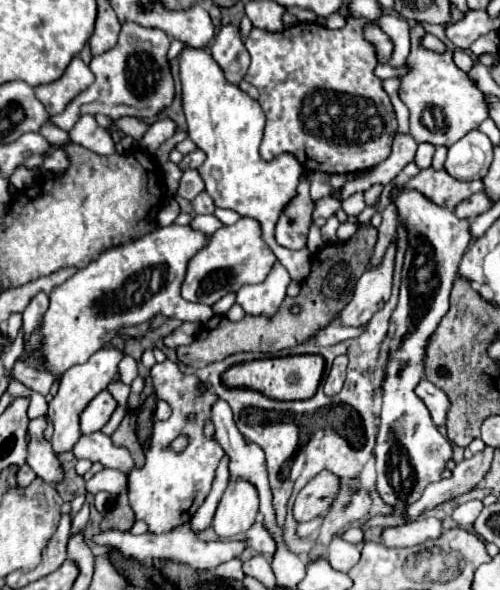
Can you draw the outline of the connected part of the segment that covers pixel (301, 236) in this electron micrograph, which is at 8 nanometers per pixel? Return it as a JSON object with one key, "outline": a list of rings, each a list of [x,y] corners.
{"outline":[[[310,183],[298,185],[298,195],[282,211],[276,223],[276,243],[286,249],[306,247],[306,237],[312,225],[312,199],[308,195]]]}

